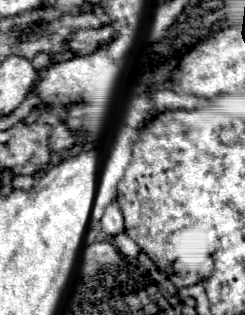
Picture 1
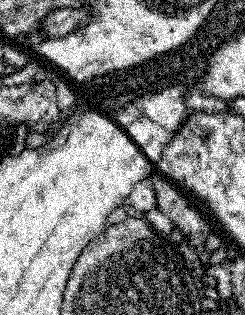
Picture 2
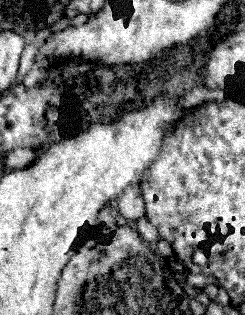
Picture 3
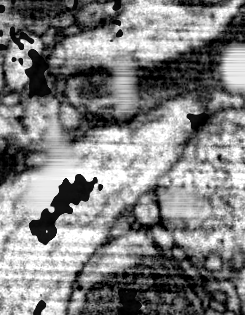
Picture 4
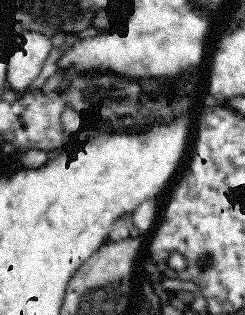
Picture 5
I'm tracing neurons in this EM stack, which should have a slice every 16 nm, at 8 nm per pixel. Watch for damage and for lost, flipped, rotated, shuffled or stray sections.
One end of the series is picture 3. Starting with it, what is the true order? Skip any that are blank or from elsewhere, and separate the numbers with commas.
3, 5, 4, 1, 2

